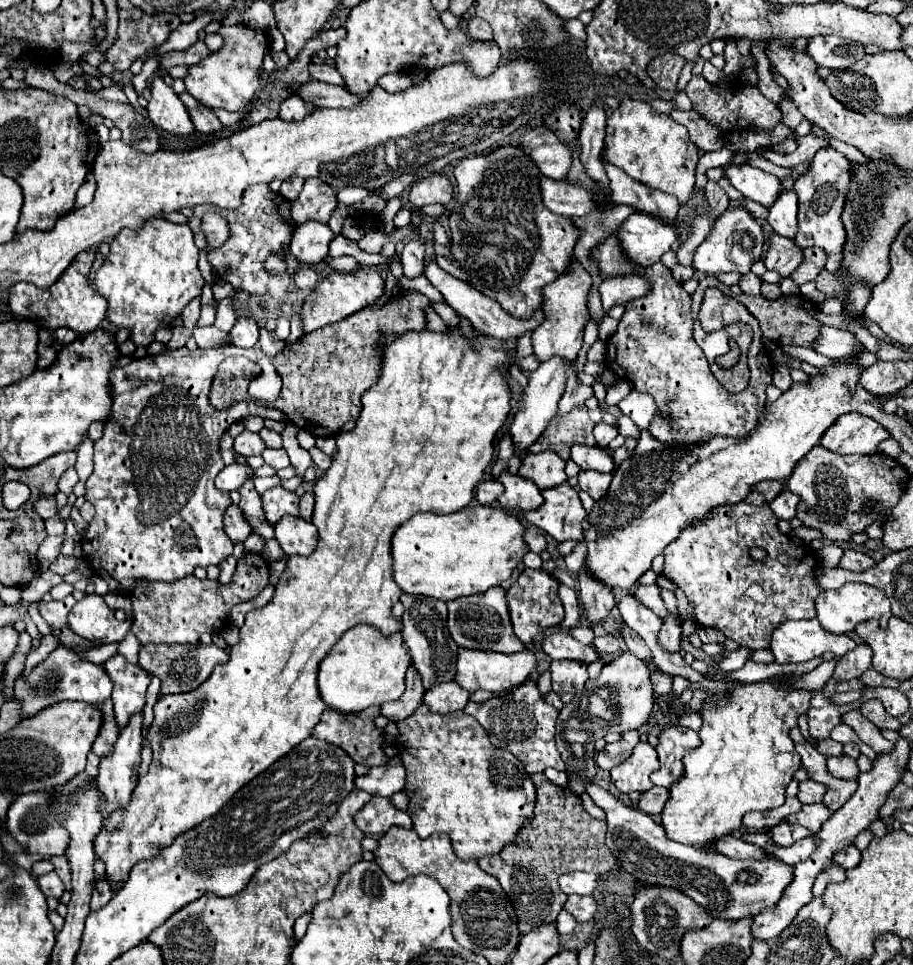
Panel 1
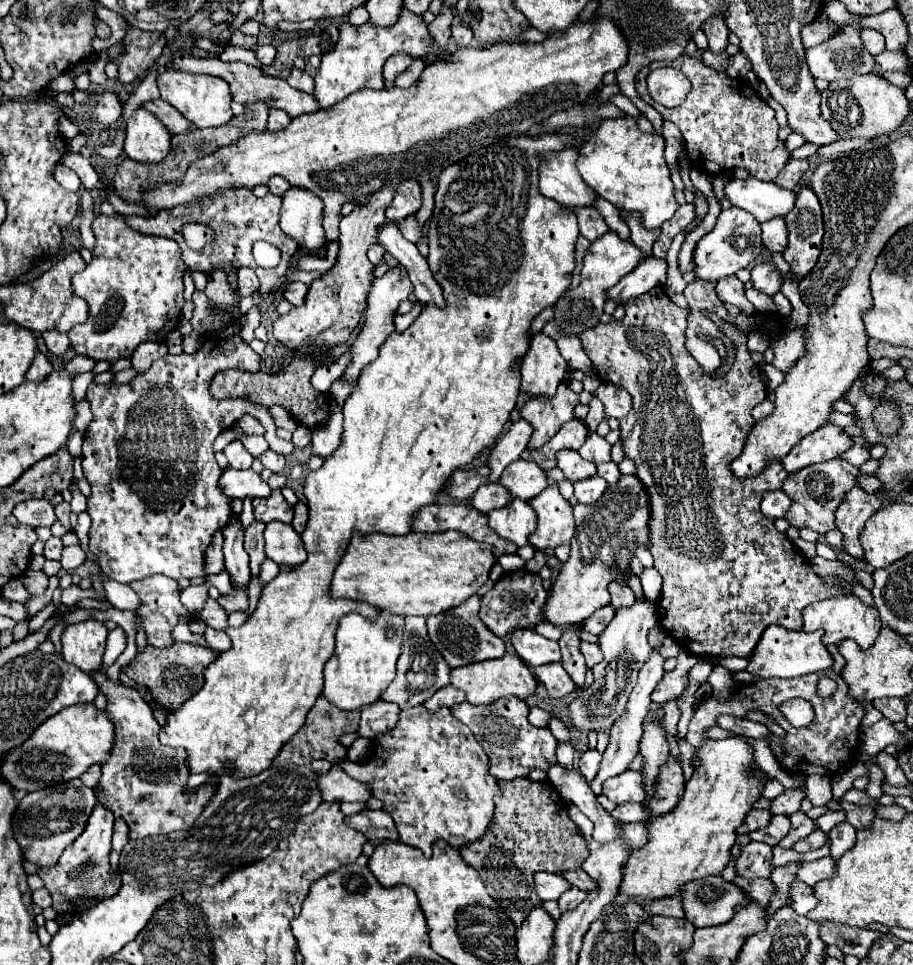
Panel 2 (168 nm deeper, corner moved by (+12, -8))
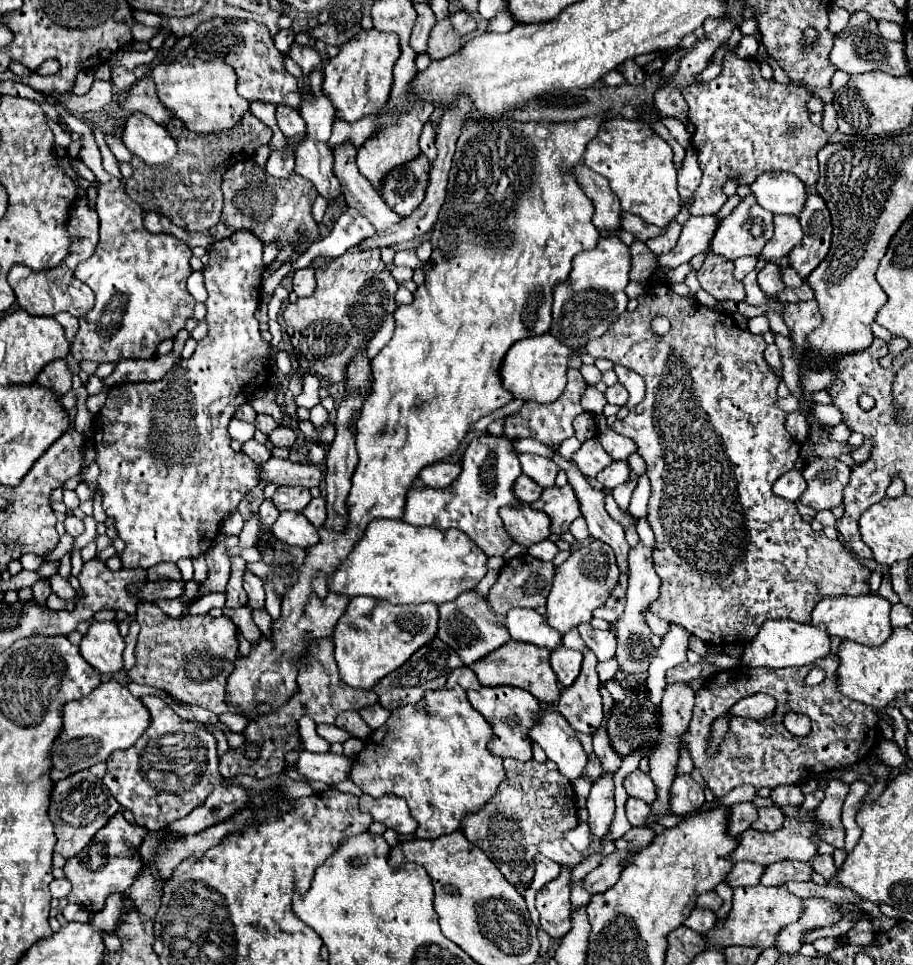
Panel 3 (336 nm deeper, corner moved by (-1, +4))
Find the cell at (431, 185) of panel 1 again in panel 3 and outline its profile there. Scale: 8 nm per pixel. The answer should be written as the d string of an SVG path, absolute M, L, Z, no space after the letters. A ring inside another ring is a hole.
M421 153L419 157L415 157L415 161L399 165L399 169L393 169L387 175L383 189L379 189L379 195L383 195L383 201L389 205L389 209L395 209L399 217L409 217L425 199L429 167L429 159Z

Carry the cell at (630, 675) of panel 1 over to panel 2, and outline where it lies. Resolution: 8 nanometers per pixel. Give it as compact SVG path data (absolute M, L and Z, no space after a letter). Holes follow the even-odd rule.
M636 599L634 607L620 609L616 617L610 621L610 625L600 635L600 649L604 653L604 659L592 667L594 683L582 691L576 693L576 697L568 705L568 727L580 731L580 733L608 733L608 729L626 713L626 701L636 685L638 669L644 665L646 657L650 655L652 647L646 641L646 635L652 627L658 625L658 609L656 603L648 599Z

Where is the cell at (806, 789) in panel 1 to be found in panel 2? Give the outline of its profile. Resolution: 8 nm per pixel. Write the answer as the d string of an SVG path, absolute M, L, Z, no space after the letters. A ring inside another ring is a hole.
M786 789L780 797L772 801L770 813L772 815L792 815L800 811L800 803L806 797L806 789Z

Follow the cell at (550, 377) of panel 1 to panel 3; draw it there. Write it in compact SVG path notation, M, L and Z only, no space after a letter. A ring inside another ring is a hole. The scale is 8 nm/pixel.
M489 433L473 439L463 455L463 467L459 477L443 489L417 489L407 491L403 521L417 527L435 529L459 529L463 531L487 557L501 557L513 545L511 537L503 529L499 507L521 505L513 493L513 483L521 475L521 465L513 449L513 441L507 437L493 437Z

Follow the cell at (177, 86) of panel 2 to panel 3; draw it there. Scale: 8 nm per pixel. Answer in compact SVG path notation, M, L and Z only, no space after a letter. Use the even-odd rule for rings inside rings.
M179 59L175 63L157 63L151 77L155 81L157 97L173 117L181 119L189 131L215 133L231 129L249 111L249 103L235 91L237 75L223 61L201 61L201 59Z

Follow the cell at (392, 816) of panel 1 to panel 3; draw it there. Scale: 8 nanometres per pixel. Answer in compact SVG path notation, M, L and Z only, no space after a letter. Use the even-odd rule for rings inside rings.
M383 795L383 797L359 797L359 809L361 813L371 813L375 821L381 821L385 827L397 831L399 835L411 835L417 829L417 821L411 817L407 803L401 797L395 795Z

